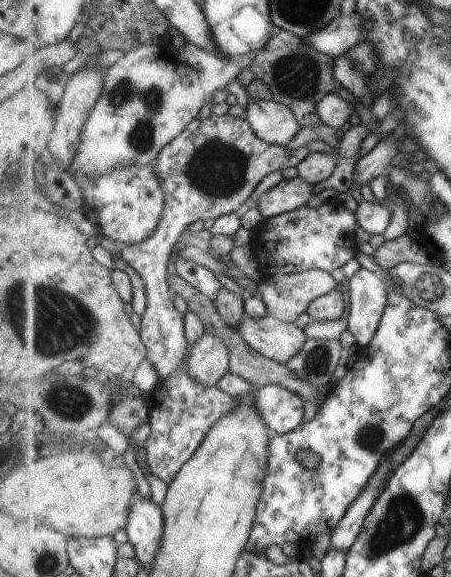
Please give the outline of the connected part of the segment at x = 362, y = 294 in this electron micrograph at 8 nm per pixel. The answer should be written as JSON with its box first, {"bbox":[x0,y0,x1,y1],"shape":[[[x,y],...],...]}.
{"bbox":[349,268,396,346],"shape":[[[362,268],[350,281],[351,314],[349,316],[349,330],[358,338],[360,346],[369,346],[378,333],[389,302],[390,288],[396,285],[396,280],[385,279],[373,270]]]}

